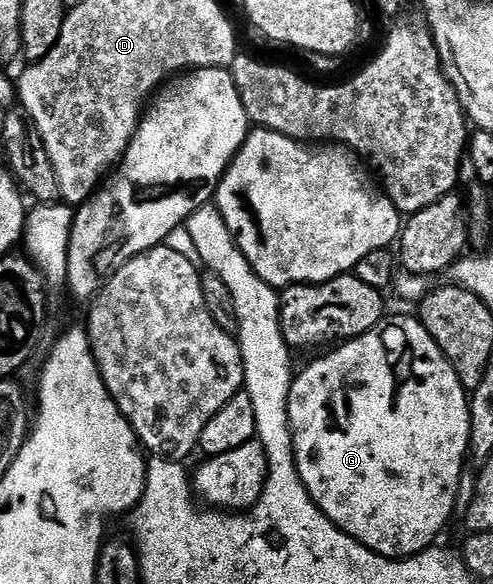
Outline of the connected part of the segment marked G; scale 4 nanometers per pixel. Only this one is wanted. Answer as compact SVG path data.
M386 315L370 332L344 341L334 352L326 354L322 360L309 364L298 371L293 378L293 389L289 395L289 422L295 426L293 451L297 453L299 478L307 494L319 506L319 510L340 532L346 532L375 554L388 556L390 560L404 560L406 556L417 556L434 543L433 540L445 528L449 519L454 519L456 492L459 490L460 474L467 465L469 456L469 435L471 426L471 400L466 388L461 385L455 370L439 346L427 334L420 319L409 316Z

